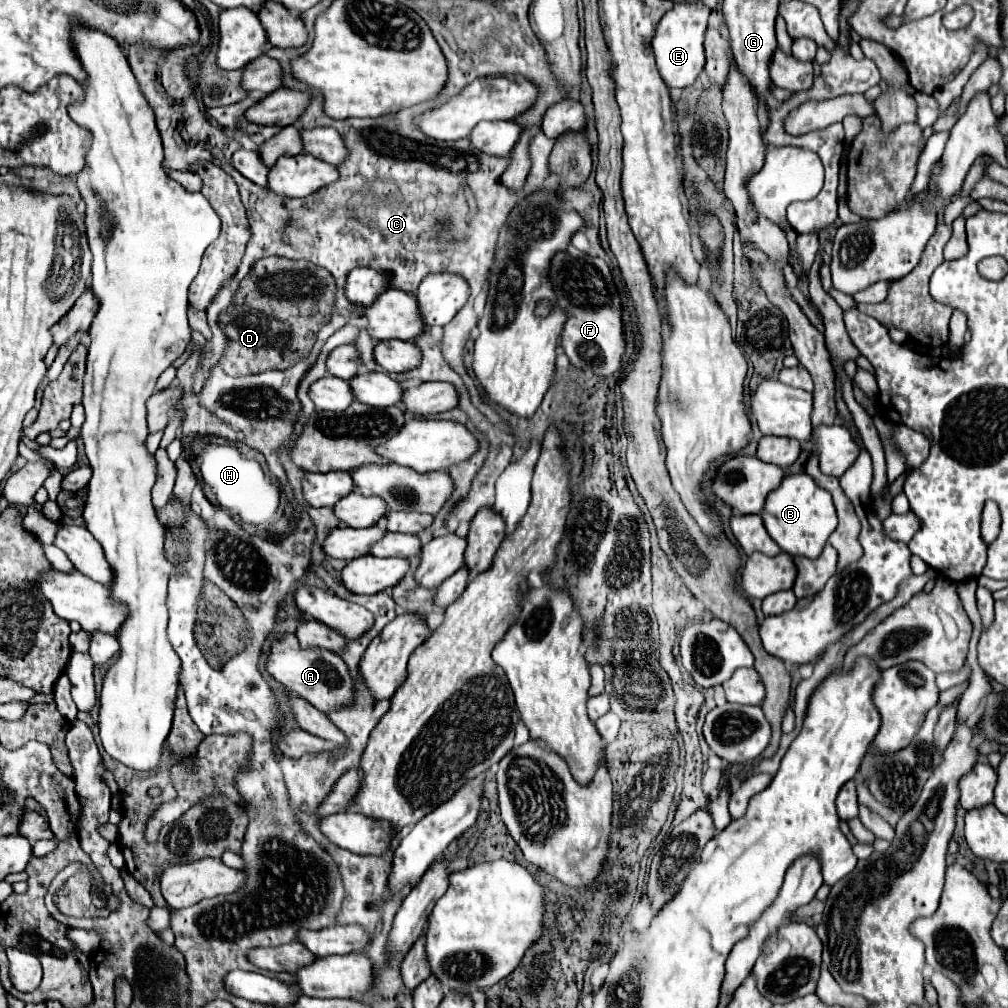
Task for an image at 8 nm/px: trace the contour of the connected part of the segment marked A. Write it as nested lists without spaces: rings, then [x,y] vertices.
[[[285,635],[277,643],[273,643],[267,661],[267,671],[291,693],[297,693],[323,713],[331,713],[335,709],[343,709],[353,703],[355,687],[345,661],[339,655],[333,655],[331,651],[321,651],[317,647],[303,649],[295,635]]]

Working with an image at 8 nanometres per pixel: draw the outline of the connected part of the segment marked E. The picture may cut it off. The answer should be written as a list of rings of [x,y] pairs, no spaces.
[[[679,3],[671,11],[667,11],[657,27],[653,37],[653,51],[657,59],[659,73],[669,89],[685,89],[695,83],[705,67],[703,53],[703,37],[707,31],[707,19],[711,9],[703,3]]]

